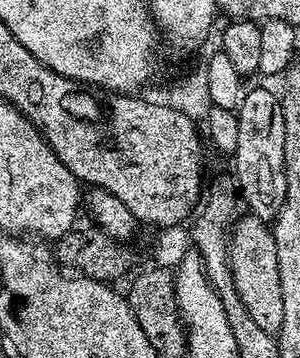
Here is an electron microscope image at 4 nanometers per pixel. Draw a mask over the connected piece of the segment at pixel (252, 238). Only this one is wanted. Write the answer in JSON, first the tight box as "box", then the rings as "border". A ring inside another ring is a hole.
{"box":[230,214,284,335],"border":[[[253,214],[241,215],[230,235],[230,269],[241,301],[255,323],[268,333],[277,335],[284,320],[284,300],[281,293],[279,258],[271,227]]]}

